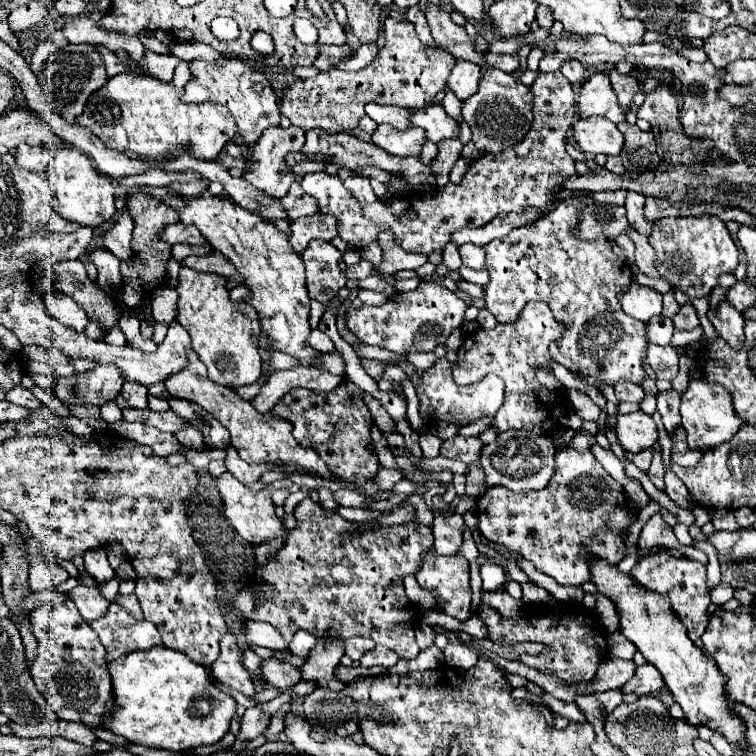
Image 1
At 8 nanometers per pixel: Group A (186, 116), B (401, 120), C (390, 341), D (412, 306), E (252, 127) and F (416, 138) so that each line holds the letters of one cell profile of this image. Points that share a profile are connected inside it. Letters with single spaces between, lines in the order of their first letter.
A
B
C D
E
F

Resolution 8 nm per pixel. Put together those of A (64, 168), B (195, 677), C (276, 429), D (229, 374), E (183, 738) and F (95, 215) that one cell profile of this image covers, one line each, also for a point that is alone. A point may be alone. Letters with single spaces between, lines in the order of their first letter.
A F
B E
C
D

